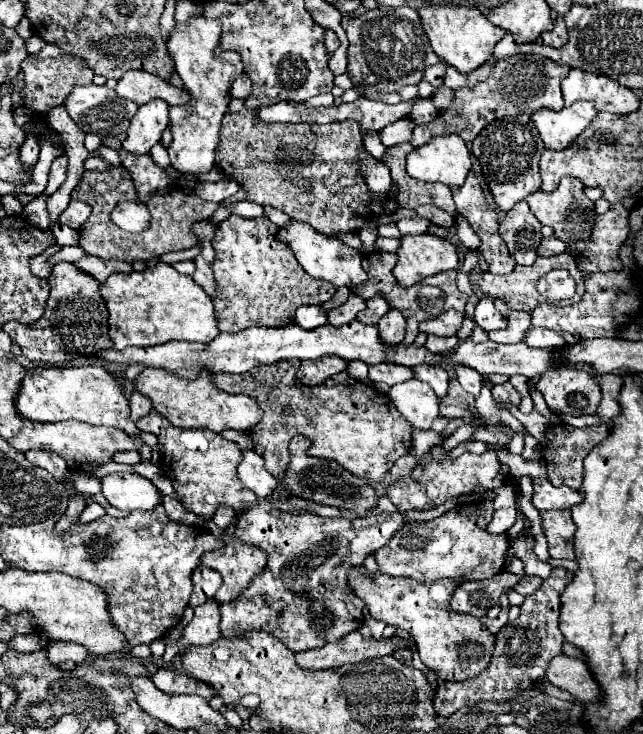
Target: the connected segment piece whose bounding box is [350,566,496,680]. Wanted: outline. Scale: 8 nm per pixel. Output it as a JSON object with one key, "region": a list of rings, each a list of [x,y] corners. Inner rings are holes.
{"region":[[[360,566],[352,568],[350,584],[356,596],[360,596],[370,608],[372,618],[382,620],[388,626],[398,626],[414,638],[422,662],[442,680],[476,678],[484,668],[488,668],[496,638],[480,620],[472,616],[456,616],[456,612],[444,610],[448,596],[452,596],[452,588],[456,588],[452,580],[440,580],[432,584],[420,584],[414,580],[392,580],[392,576],[384,574],[366,576],[364,566]]]}

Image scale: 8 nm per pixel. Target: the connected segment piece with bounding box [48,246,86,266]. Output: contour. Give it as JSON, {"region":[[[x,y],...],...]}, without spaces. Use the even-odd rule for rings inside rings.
{"region":[[[64,246],[60,252],[56,252],[52,258],[48,258],[48,264],[58,264],[58,262],[74,262],[78,258],[84,258],[86,252],[80,246]]]}

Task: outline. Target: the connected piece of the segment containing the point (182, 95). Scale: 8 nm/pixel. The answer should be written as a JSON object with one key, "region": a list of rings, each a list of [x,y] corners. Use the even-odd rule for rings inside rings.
{"region":[[[132,70],[126,72],[122,76],[122,80],[118,80],[116,84],[116,92],[122,98],[128,98],[132,102],[136,102],[138,106],[160,98],[164,100],[168,106],[182,106],[188,104],[190,94],[184,88],[176,88],[166,80],[160,80],[152,74],[140,72],[140,70]]]}

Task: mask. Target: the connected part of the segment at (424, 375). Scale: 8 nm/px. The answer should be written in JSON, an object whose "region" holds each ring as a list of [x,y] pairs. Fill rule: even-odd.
{"region":[[[418,364],[412,368],[414,378],[428,382],[438,398],[442,398],[448,390],[448,372],[440,364]]]}

